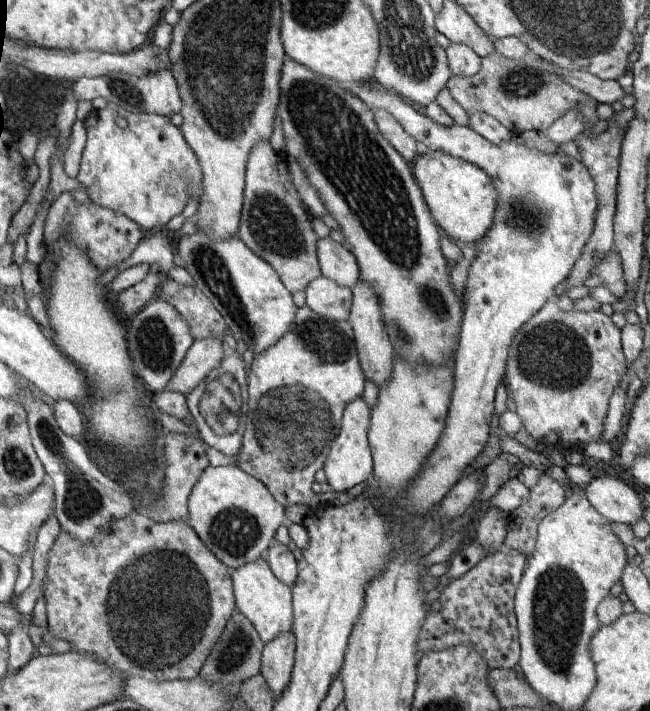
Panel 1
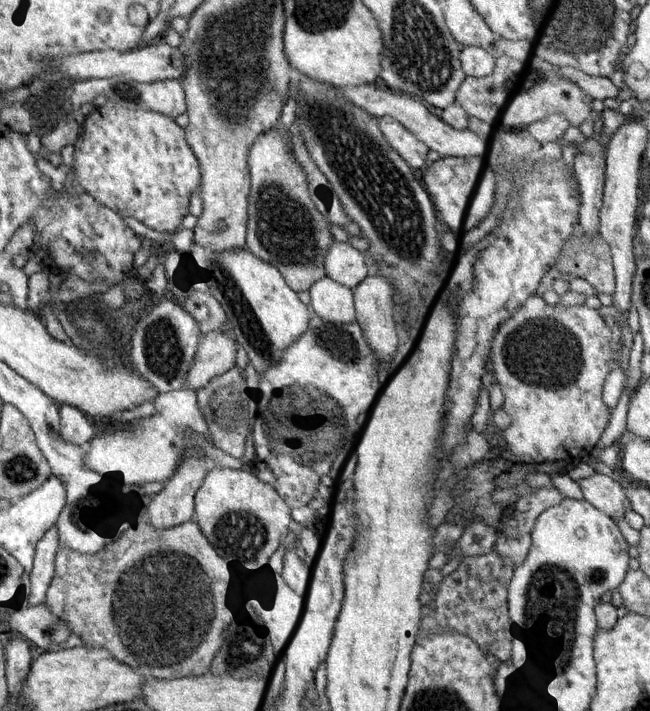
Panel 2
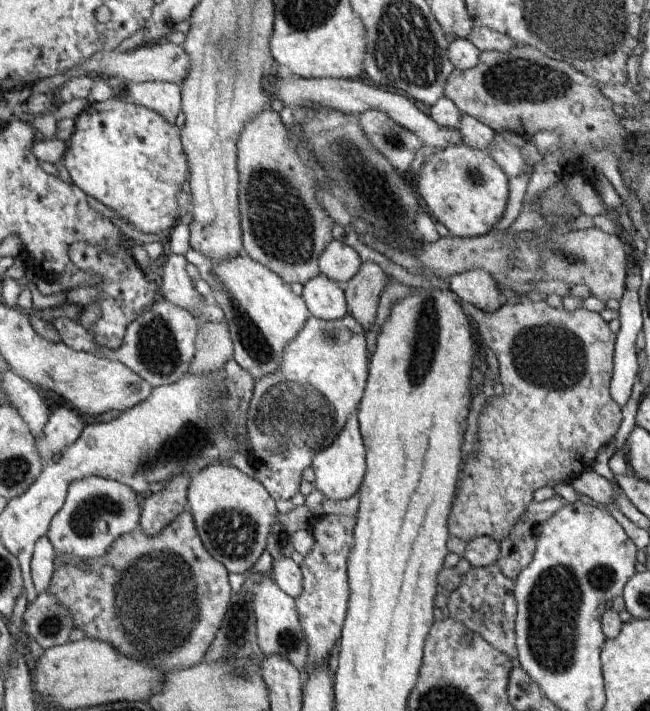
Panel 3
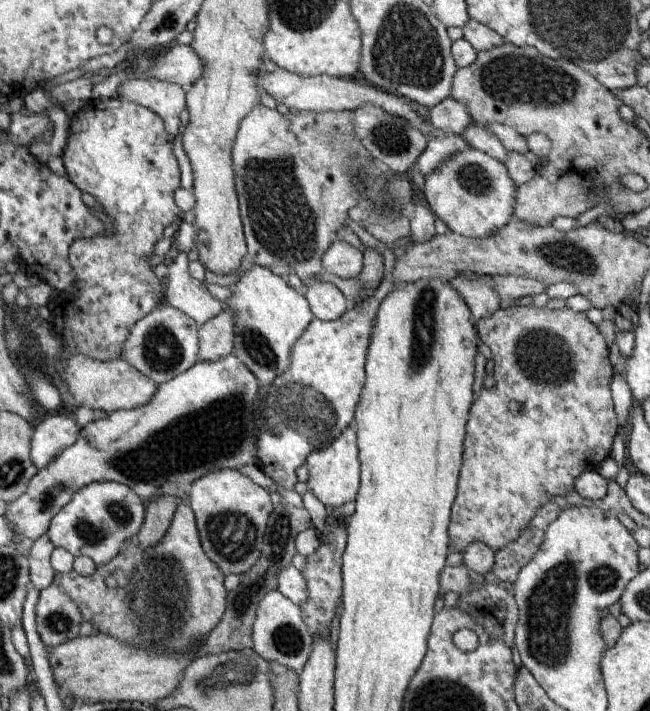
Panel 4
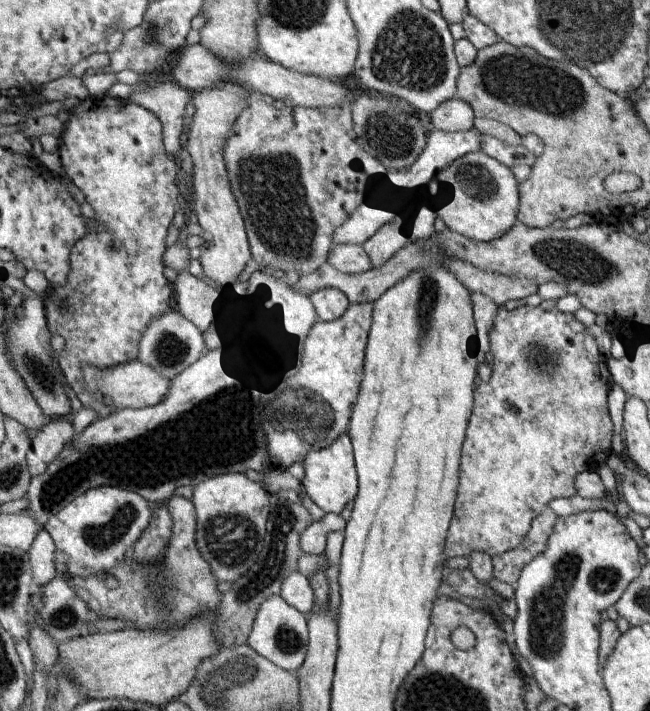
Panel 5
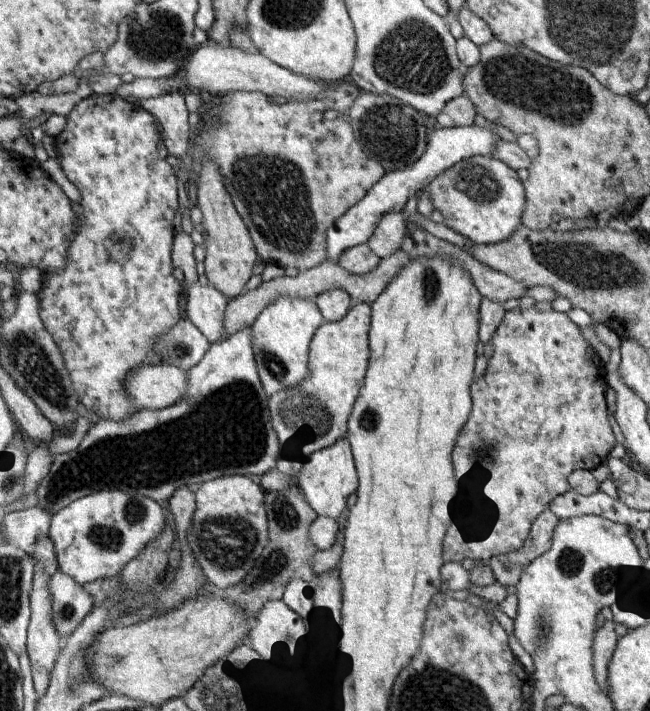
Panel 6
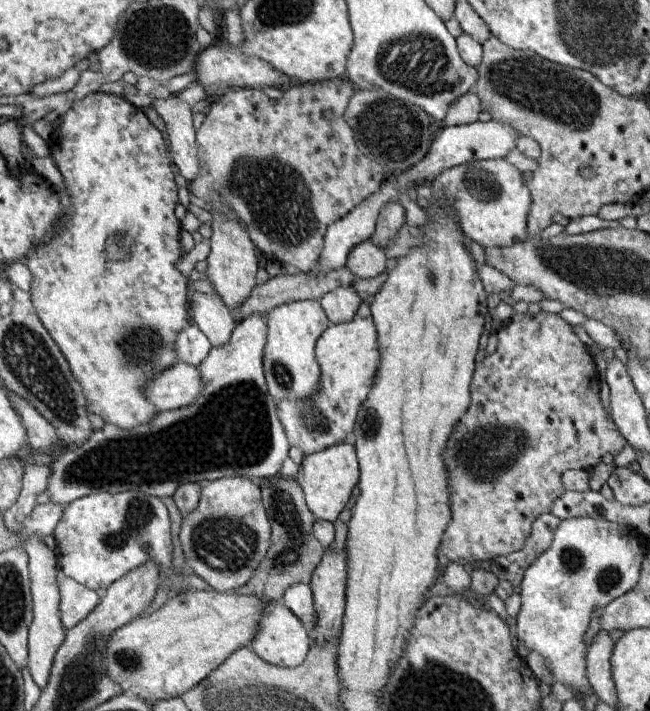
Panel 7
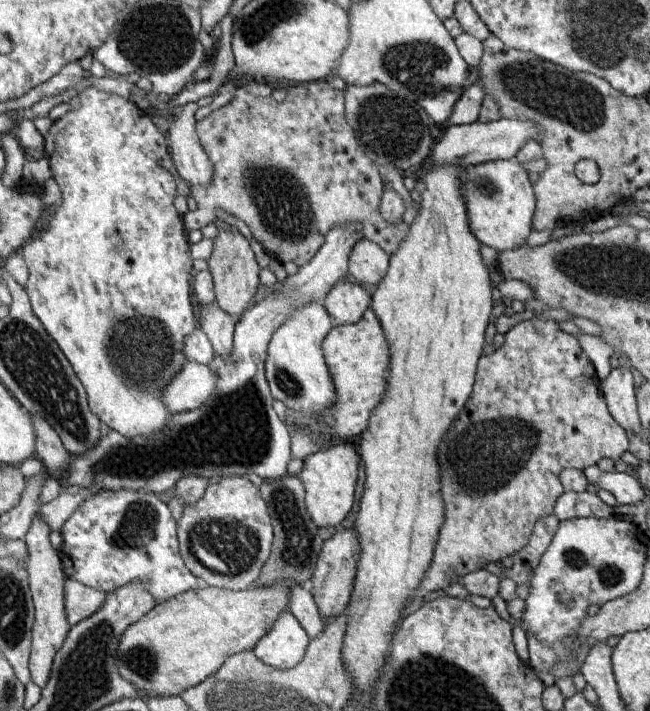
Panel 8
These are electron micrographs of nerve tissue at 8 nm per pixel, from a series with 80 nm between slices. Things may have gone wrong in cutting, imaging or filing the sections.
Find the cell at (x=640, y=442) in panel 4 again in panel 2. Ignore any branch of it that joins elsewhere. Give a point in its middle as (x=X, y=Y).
(x=642, y=461)

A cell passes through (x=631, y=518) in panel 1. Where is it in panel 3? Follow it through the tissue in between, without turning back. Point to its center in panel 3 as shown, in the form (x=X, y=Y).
(x=594, y=486)

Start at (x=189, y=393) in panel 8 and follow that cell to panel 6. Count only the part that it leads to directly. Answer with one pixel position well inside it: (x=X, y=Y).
(x=150, y=387)

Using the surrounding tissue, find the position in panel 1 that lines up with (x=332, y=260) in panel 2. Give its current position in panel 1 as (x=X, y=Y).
(x=325, y=257)

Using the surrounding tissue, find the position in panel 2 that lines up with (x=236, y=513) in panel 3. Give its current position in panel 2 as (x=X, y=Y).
(x=244, y=516)

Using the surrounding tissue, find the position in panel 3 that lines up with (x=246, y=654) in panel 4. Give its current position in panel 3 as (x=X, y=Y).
(x=246, y=654)

